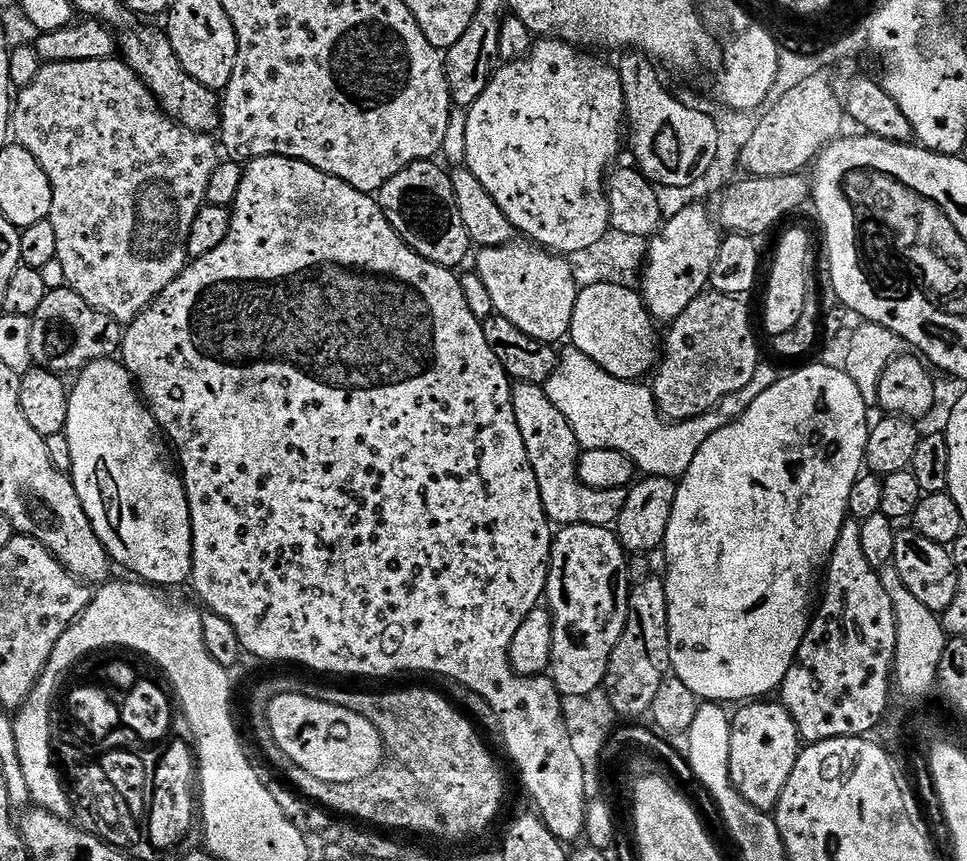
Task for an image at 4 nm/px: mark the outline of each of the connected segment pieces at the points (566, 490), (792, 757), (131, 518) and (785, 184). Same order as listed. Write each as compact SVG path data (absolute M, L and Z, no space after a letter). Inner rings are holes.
M517 383L512 390L512 405L518 422L518 430L522 430L528 457L534 474L538 478L538 486L544 484L542 500L548 500L548 509L544 511L544 515L552 512L551 516L556 516L556 521L573 520L575 524L611 525L619 516L622 506L628 501L628 492L621 489L600 491L586 487L580 481L580 477L572 480L574 430L550 402L543 387L538 384Z
M748 702L743 705L740 713L732 716L732 737L730 738L730 774L733 787L744 796L753 808L772 810L776 801L794 770L796 760L802 751L802 737L795 720L783 703L764 704L768 702Z
M105 358L90 362L84 368L81 368L75 377L76 385L71 385L68 393L68 426L66 437L69 446L70 479L76 488L76 493L80 499L80 507L88 516L92 523L92 529L96 536L104 544L104 549L108 551L109 557L116 560L124 568L129 568L133 572L133 577L147 582L153 586L160 584L180 584L189 579L192 574L192 523L190 522L190 510L188 509L188 500L184 497L184 486L179 475L174 474L164 465L164 456L160 453L160 448L156 445L156 436L158 437L158 425L152 418L152 413L148 411L141 393L134 387L134 377L123 363L116 358Z
M801 173L782 176L747 177L748 180L736 183L725 194L724 201L720 204L719 223L733 233L760 238L760 235L766 233L786 214L800 207L806 200L809 201L810 184L807 179L805 181L803 178L804 176Z

